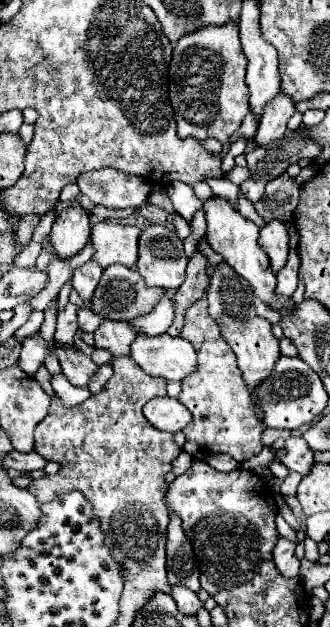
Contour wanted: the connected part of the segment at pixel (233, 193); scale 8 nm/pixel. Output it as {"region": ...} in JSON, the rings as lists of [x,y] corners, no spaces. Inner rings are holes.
{"region":[[[220,178],[220,180],[206,180],[206,182],[210,184],[210,188],[212,188],[212,192],[214,192],[214,196],[216,196],[216,198],[224,198],[224,200],[226,200],[226,202],[230,202],[230,204],[234,206],[234,210],[236,210],[240,190],[238,190],[238,186],[236,186],[234,182],[230,182],[228,178]]]}

